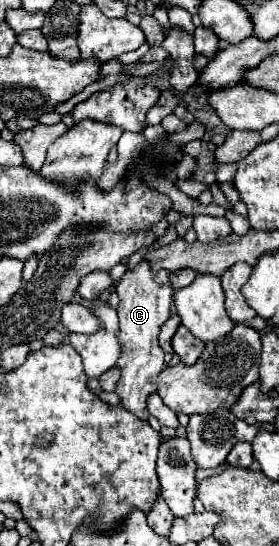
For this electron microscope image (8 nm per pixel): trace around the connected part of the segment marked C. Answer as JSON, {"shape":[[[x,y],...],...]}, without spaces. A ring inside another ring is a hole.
{"shape":[[[141,260],[135,270],[127,270],[119,280],[115,292],[119,294],[119,340],[121,340],[121,358],[117,368],[121,370],[121,380],[117,382],[115,392],[121,398],[121,406],[135,414],[139,420],[147,420],[147,398],[157,390],[155,378],[163,370],[163,350],[159,346],[161,324],[171,314],[173,290],[169,286],[169,272],[151,272],[149,262]]]}

